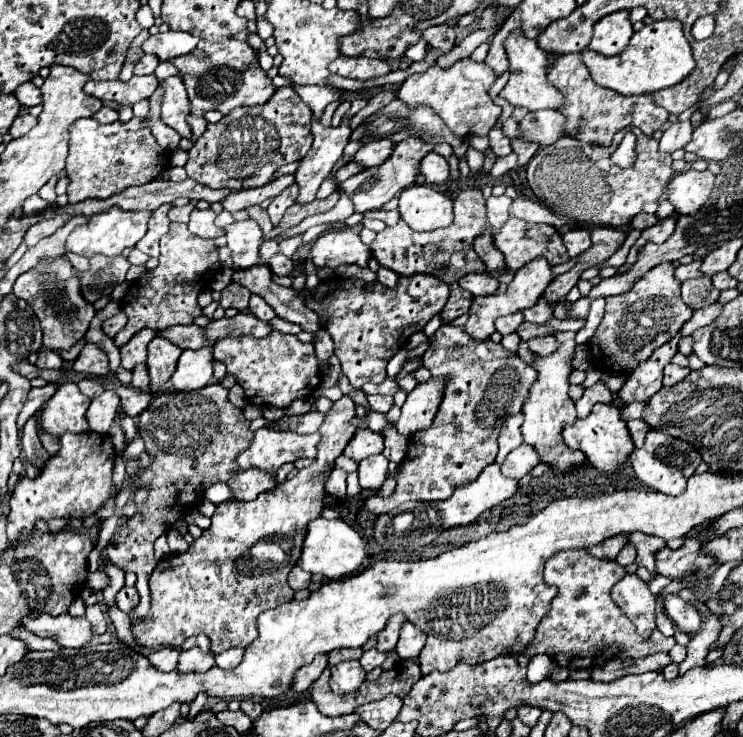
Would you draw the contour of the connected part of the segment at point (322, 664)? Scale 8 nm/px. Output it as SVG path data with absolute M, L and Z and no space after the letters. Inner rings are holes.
M318 654L312 664L302 666L302 668L298 670L296 682L294 682L292 688L294 688L296 692L304 692L308 686L312 686L312 682L322 674L324 668L326 668L326 654Z

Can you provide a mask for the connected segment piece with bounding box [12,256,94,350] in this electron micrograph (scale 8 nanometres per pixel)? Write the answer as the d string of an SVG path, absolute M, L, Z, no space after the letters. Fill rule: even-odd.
M64 256L42 258L38 266L18 276L12 292L16 298L22 298L32 306L42 324L44 346L52 350L70 350L72 344L86 334L94 318L92 304L86 302L80 292L80 278L74 276L72 264Z

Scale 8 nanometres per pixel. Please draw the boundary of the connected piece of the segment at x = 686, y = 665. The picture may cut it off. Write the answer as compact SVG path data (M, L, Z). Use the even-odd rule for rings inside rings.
M710 614L708 620L704 622L704 630L700 630L700 634L692 636L692 640L688 644L688 654L686 654L684 662L680 664L680 674L690 670L692 666L704 666L704 658L706 658L710 646L716 642L720 628L722 628L722 624L720 624L718 616Z

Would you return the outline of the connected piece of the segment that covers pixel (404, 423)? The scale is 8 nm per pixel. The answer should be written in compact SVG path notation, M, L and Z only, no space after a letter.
M430 378L428 382L418 384L408 394L406 404L402 406L402 416L394 424L394 428L406 438L418 430L428 428L442 400L442 390L444 390L444 378Z

